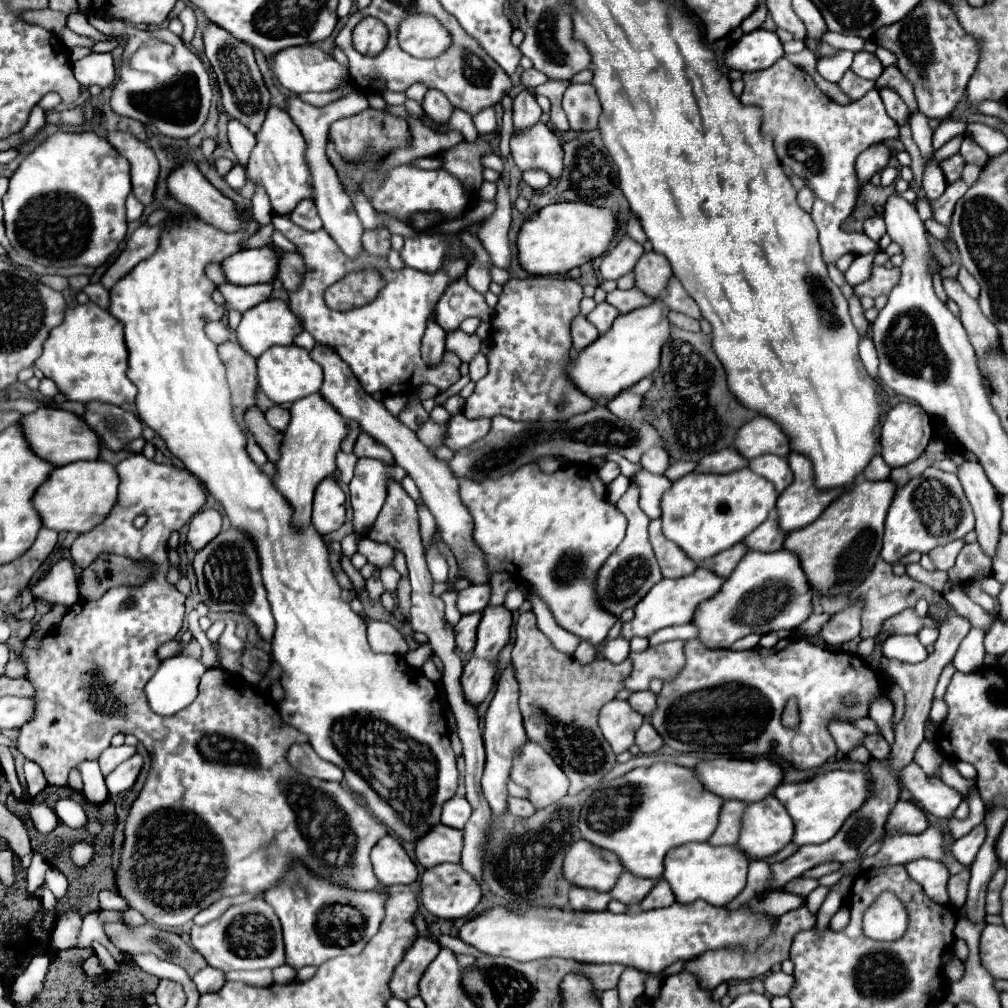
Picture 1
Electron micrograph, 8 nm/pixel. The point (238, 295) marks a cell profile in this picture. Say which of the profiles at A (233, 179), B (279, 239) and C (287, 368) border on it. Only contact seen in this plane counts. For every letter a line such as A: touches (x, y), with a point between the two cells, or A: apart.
A: apart
B: apart
C: apart

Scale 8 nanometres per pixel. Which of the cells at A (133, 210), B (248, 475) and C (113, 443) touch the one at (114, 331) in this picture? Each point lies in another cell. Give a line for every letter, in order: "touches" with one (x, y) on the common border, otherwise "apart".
A: apart
B: touches (126, 354)
C: touches (105, 402)

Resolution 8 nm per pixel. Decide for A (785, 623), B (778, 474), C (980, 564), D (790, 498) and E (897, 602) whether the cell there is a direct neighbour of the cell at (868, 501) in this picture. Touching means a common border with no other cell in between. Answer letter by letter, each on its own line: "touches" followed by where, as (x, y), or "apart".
A: touches (802, 572)
B: apart
C: apart
D: touches (817, 518)
E: touches (854, 589)

